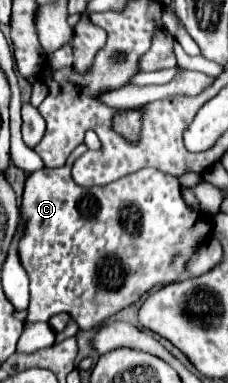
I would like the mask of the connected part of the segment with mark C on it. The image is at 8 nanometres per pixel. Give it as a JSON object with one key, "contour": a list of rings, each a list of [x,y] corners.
{"contour":[[[80,144],[72,156],[66,160],[66,164],[62,168],[42,168],[38,172],[32,172],[28,178],[26,178],[26,188],[24,188],[24,198],[22,198],[22,206],[20,206],[20,216],[24,216],[26,220],[26,228],[22,228],[22,236],[18,240],[18,258],[20,258],[20,264],[24,266],[26,274],[28,274],[28,280],[30,280],[30,306],[28,306],[28,316],[24,320],[24,324],[32,324],[32,322],[48,322],[54,314],[58,312],[68,312],[72,314],[80,328],[82,330],[92,330],[94,326],[98,326],[100,322],[104,322],[106,318],[110,318],[112,314],[116,314],[118,310],[138,302],[146,292],[150,292],[152,288],[158,288],[158,286],[166,286],[166,284],[172,284],[172,282],[178,282],[182,278],[186,278],[186,264],[188,260],[200,250],[200,246],[210,238],[212,234],[212,218],[200,210],[194,210],[190,208],[182,194],[180,194],[180,182],[178,178],[170,176],[170,174],[164,174],[164,172],[136,172],[136,174],[128,174],[116,182],[110,182],[110,184],[104,184],[104,186],[90,186],[90,188],[84,188],[84,186],[78,186],[74,180],[72,180],[72,164],[78,156],[82,156],[86,152],[86,144]]]}

